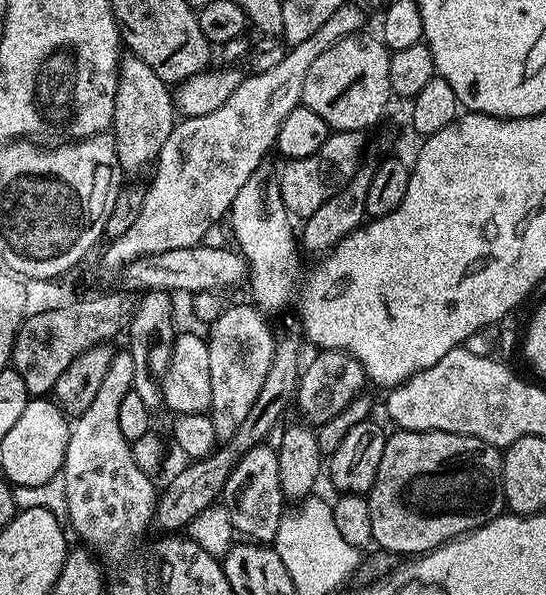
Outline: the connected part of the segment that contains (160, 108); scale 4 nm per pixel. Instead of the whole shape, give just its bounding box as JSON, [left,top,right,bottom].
[111,53,175,175]

